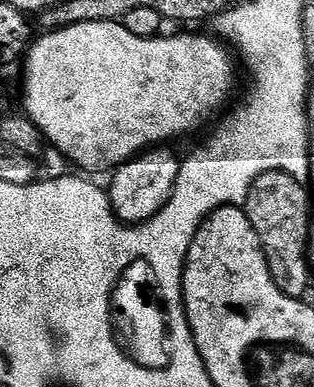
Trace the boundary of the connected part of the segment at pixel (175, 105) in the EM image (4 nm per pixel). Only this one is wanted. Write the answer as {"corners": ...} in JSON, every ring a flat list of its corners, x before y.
{"corners":[[121,22,75,24,40,36,42,38,38,37,30,45,23,59,23,110,44,132,46,143,52,149,54,146,63,157,70,158,81,172,116,171,118,166,150,148,169,144,172,138,203,129,226,109,225,101,233,90,234,55,213,36,177,34,174,38,144,38,131,36]]}

